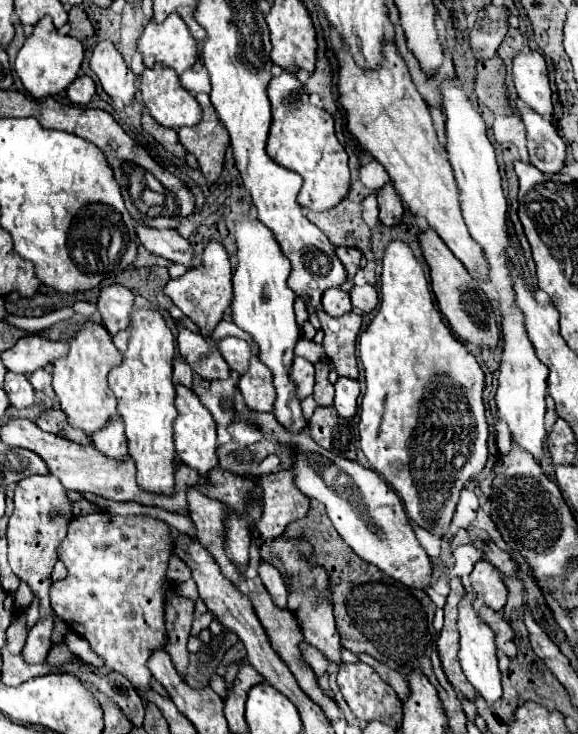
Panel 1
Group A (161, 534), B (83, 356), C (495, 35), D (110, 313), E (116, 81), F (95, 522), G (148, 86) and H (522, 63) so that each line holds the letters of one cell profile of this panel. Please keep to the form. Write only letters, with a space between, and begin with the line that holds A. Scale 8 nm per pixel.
A F
B
C
D
E
G
H

